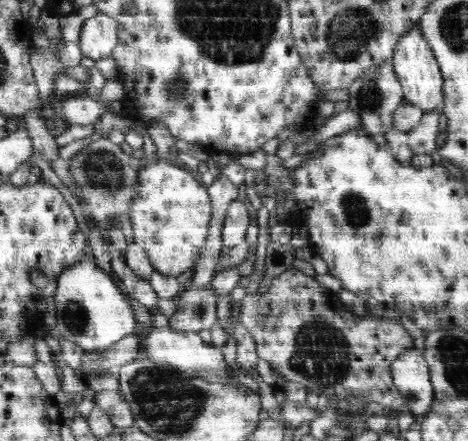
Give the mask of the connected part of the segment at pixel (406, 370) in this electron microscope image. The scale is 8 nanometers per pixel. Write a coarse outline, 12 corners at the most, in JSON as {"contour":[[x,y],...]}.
{"contour":[[416,348],[392,364],[408,410],[419,422],[434,402],[423,354]]}

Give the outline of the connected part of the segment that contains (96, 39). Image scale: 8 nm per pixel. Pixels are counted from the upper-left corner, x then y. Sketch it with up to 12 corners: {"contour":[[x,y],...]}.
{"contour":[[102,12],[88,18],[78,40],[82,56],[110,56],[118,21]]}

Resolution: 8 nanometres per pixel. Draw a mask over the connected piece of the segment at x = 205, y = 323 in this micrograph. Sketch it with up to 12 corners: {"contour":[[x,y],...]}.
{"contour":[[189,288],[176,298],[168,327],[209,330],[216,324],[216,292]]}

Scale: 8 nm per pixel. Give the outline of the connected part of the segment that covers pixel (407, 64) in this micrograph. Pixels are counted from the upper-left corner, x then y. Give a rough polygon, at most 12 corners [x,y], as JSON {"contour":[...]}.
{"contour":[[418,21],[392,56],[405,102],[442,111],[444,79]]}

